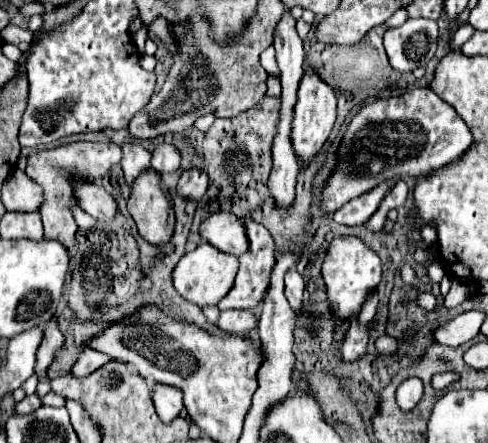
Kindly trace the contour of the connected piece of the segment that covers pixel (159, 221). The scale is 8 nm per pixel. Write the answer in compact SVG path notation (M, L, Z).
M152 169L142 173L134 181L132 195L128 199L128 213L132 215L140 237L150 245L166 245L174 235L170 199L166 191L162 191L160 181L160 175Z

